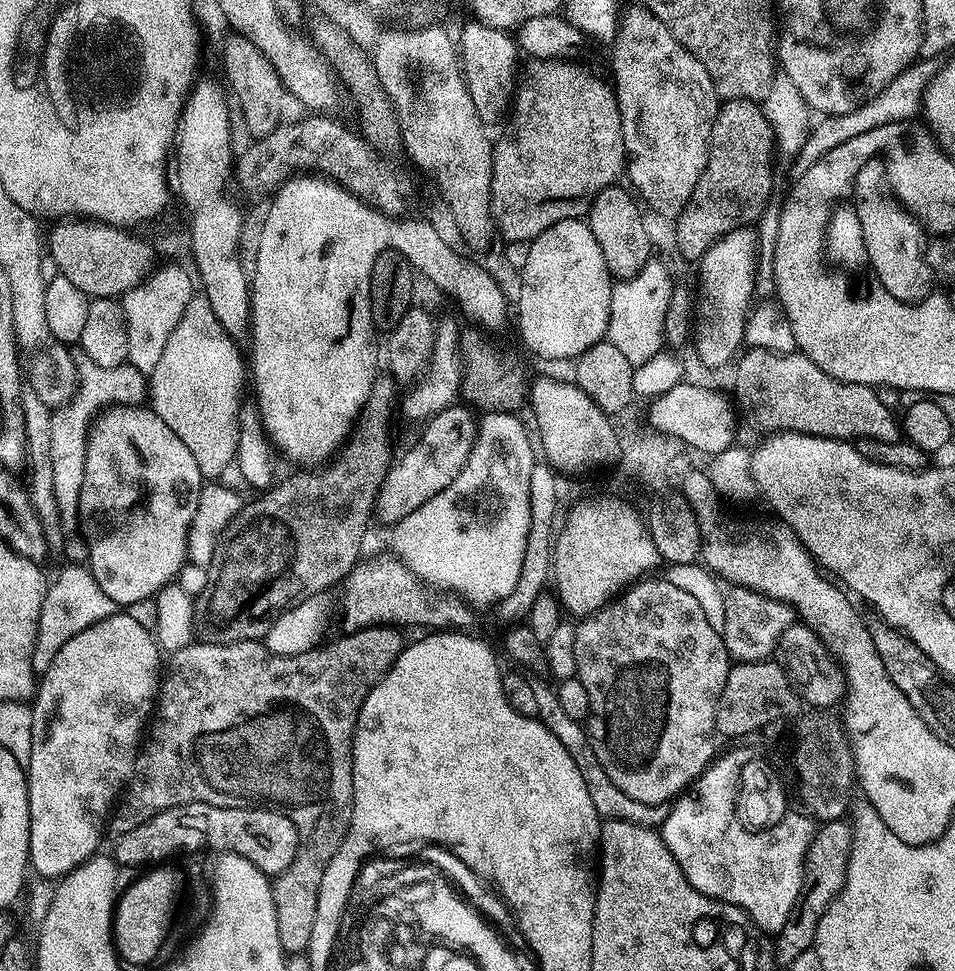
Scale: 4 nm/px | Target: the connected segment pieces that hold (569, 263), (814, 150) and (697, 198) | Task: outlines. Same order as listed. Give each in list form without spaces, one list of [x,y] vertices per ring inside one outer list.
[[[579,216],[562,218],[554,226],[546,226],[527,245],[525,266],[518,272],[520,277],[520,297],[514,300],[514,316],[520,323],[520,336],[524,339],[523,347],[541,356],[544,360],[575,361],[590,346],[605,339],[608,328],[608,306],[612,297],[614,277],[608,271],[606,258],[602,258],[602,248],[594,238],[587,219]]]
[[[917,58],[908,67],[901,70],[897,76],[890,78],[890,82],[886,82],[886,86],[882,87],[882,90],[878,90],[876,94],[863,100],[856,109],[847,110],[845,113],[821,115],[811,125],[809,136],[803,143],[802,150],[799,150],[796,156],[791,157],[791,175],[793,177],[801,176],[810,166],[814,166],[814,162],[818,162],[818,158],[822,158],[822,154],[826,154],[826,150],[834,150],[834,146],[846,142],[846,138],[854,138],[854,134],[862,134],[862,130],[882,126],[886,122],[895,120],[911,121],[915,117],[912,115],[915,112],[917,115],[921,111],[925,92],[933,77],[936,76],[937,69],[938,64],[935,59]]]
[[[746,98],[724,100],[716,109],[712,123],[712,133],[708,139],[708,161],[679,216],[675,217],[676,248],[681,257],[688,262],[699,261],[704,252],[716,240],[722,239],[728,232],[752,226],[764,212],[768,204],[768,195],[772,192],[772,159],[774,153],[770,146],[764,146],[764,140],[750,140],[750,114],[754,112],[757,101]]]

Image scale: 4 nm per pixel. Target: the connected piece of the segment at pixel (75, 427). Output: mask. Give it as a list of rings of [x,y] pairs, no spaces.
[[[84,358],[79,361],[78,367],[80,369],[80,383],[76,395],[63,408],[55,409],[55,412],[60,415],[60,440],[56,440],[56,462],[64,462],[66,464],[64,468],[60,468],[60,470],[64,470],[64,474],[68,474],[70,470],[74,470],[72,474],[84,476],[84,471],[86,470],[88,429],[92,427],[96,417],[109,406],[143,405],[146,400],[146,378],[143,373],[127,362],[113,368],[102,368]]]

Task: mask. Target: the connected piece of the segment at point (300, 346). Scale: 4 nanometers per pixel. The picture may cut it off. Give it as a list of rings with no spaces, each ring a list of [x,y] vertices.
[[[293,174],[279,185],[275,189],[274,195],[276,197],[272,200],[272,205],[268,208],[268,213],[264,216],[264,225],[260,228],[260,237],[256,240],[256,273],[253,271],[250,276],[250,299],[252,301],[252,323],[250,325],[250,341],[252,340],[252,368],[250,364],[250,376],[256,379],[256,396],[254,403],[257,408],[260,409],[260,420],[264,423],[264,431],[268,433],[268,439],[272,441],[273,445],[277,449],[280,448],[288,456],[293,456],[296,460],[308,460],[304,462],[322,462],[328,457],[331,457],[333,453],[337,451],[345,443],[345,440],[350,434],[350,429],[353,427],[354,421],[357,416],[360,415],[360,411],[364,408],[366,398],[370,394],[372,384],[376,380],[378,375],[378,369],[376,369],[376,356],[378,360],[378,344],[372,341],[372,332],[374,333],[374,325],[372,322],[372,310],[367,306],[361,306],[361,308],[352,308],[352,296],[360,295],[360,298],[367,297],[370,290],[370,278],[372,277],[372,267],[374,266],[374,258],[378,258],[378,254],[382,254],[382,250],[386,250],[387,247],[384,244],[384,240],[392,240],[392,224],[384,224],[384,211],[380,208],[376,208],[372,204],[367,204],[363,198],[358,194],[354,194],[340,181],[332,179],[327,174]]]

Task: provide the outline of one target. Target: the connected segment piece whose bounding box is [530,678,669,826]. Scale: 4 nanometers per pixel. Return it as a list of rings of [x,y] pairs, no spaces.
[[[532,678],[530,679],[530,690],[534,693],[534,699],[538,701],[540,723],[546,726],[546,730],[550,730],[550,734],[554,734],[558,738],[558,742],[562,742],[562,746],[566,746],[566,754],[570,754],[570,758],[574,758],[574,766],[578,766],[578,774],[582,774],[582,782],[586,782],[586,790],[590,790],[590,802],[594,802],[596,813],[604,820],[625,820],[649,826],[663,825],[668,816],[669,805],[634,802],[634,798],[630,798],[630,794],[622,794],[622,790],[618,790],[618,786],[614,786],[614,782],[610,782],[610,778],[606,778],[606,770],[602,770],[602,766],[594,754],[585,725],[568,717],[562,710],[557,689],[552,684],[548,685],[544,680]]]

